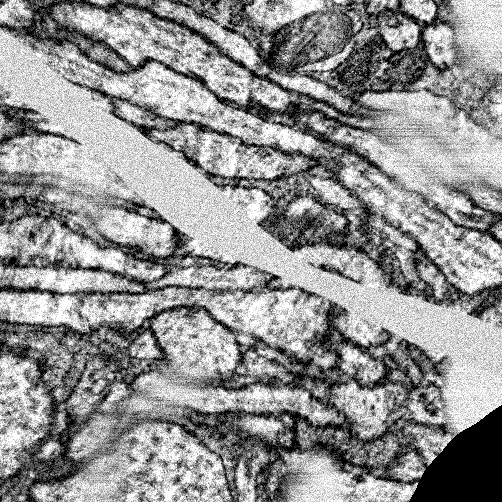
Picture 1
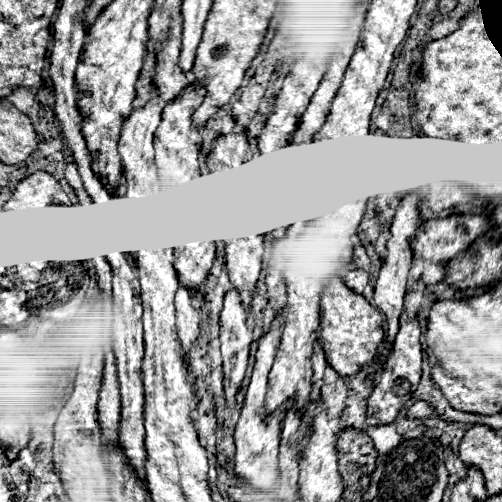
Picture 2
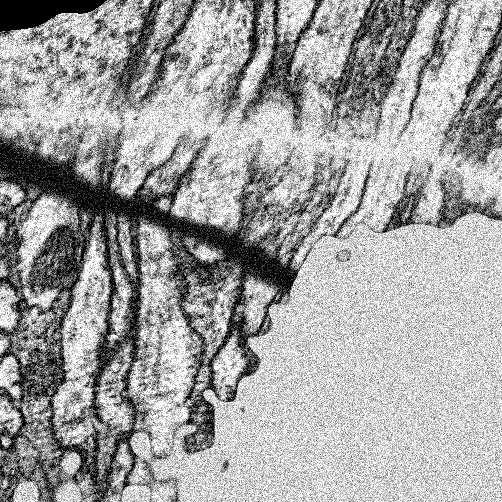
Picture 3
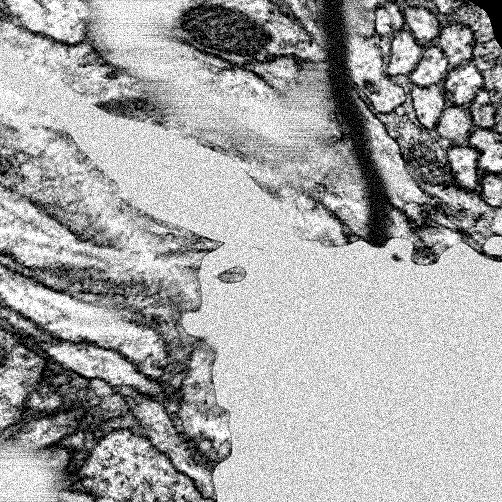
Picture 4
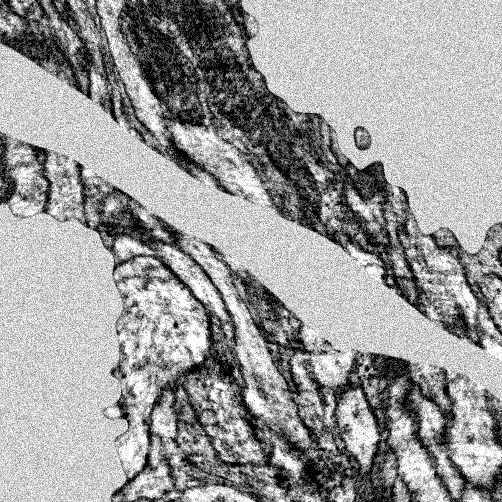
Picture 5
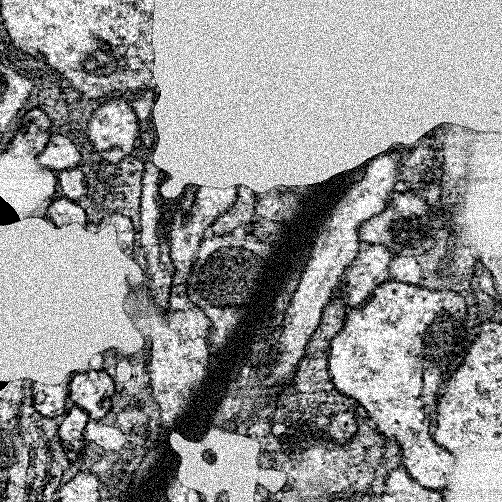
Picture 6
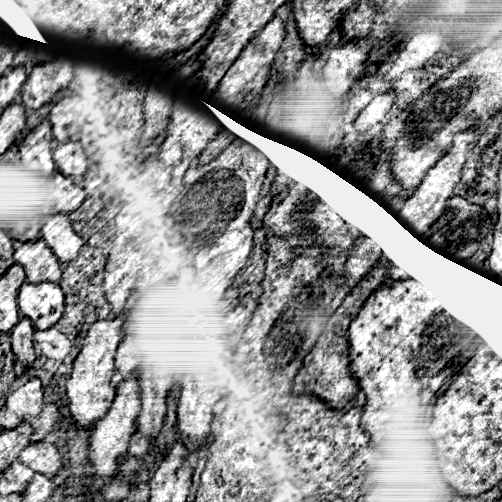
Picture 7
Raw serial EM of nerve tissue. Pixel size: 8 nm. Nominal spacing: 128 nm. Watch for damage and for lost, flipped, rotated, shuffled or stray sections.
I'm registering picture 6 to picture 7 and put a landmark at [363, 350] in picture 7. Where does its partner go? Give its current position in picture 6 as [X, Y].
[348, 363]

